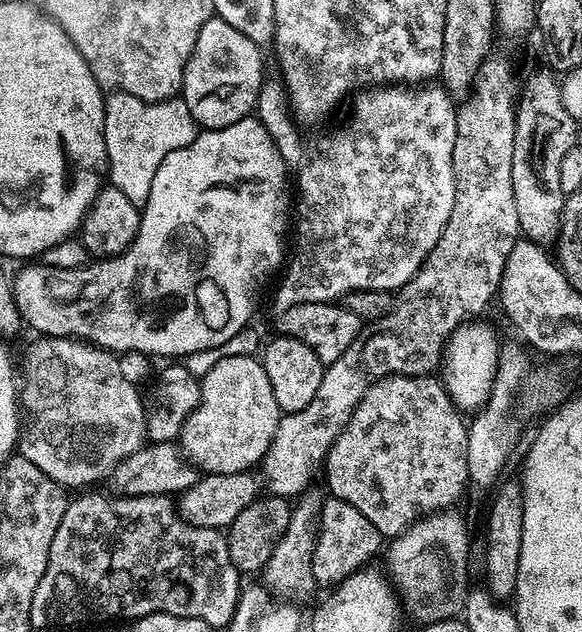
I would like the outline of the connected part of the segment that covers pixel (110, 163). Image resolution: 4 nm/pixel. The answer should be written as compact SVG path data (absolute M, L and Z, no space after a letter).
M114 90L105 100L105 157L107 178L131 204L144 206L151 192L151 180L163 156L191 144L199 133L197 121L191 116L185 99L180 96L165 99L164 102L148 102L139 96L131 96L122 90Z

